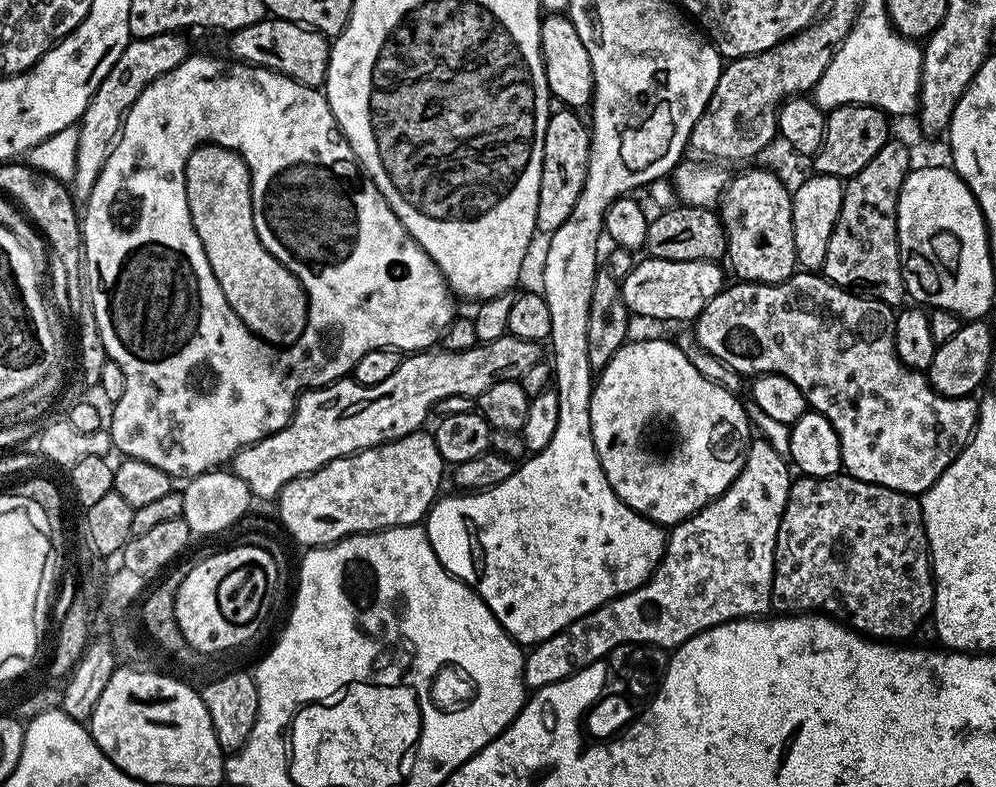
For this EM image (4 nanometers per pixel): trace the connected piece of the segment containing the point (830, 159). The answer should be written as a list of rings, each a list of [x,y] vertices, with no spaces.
[[[843,104],[831,109],[824,118],[824,137],[816,155],[811,157],[815,171],[822,176],[847,178],[858,174],[884,143],[890,138],[888,132],[889,117],[881,108],[872,104]]]

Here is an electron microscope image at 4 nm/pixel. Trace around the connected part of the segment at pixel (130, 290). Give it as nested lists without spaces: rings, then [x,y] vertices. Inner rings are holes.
[[[189,55],[188,59],[182,62],[182,66],[174,66],[170,74],[162,74],[162,78],[150,82],[150,86],[146,86],[142,94],[138,94],[138,102],[130,106],[128,115],[124,117],[124,126],[102,166],[102,174],[98,174],[98,182],[94,182],[94,190],[90,190],[86,201],[88,209],[83,209],[82,212],[82,264],[86,269],[87,299],[90,301],[94,318],[97,319],[98,332],[101,334],[107,359],[118,362],[118,366],[122,366],[122,374],[126,374],[126,390],[122,390],[122,398],[118,398],[118,402],[111,405],[112,421],[109,424],[107,421],[106,432],[108,428],[112,435],[112,444],[121,452],[121,457],[150,462],[150,466],[166,470],[166,474],[173,478],[191,478],[219,469],[227,465],[240,449],[249,448],[271,432],[282,430],[288,425],[301,392],[305,389],[322,388],[337,378],[347,377],[358,358],[362,358],[362,354],[370,350],[394,348],[401,353],[411,354],[417,350],[431,349],[435,345],[432,343],[435,340],[437,343],[443,337],[454,315],[454,296],[444,280],[444,275],[426,254],[426,250],[422,250],[416,239],[404,229],[386,198],[362,171],[360,161],[353,154],[344,133],[336,125],[327,95],[319,87],[302,85],[276,71],[224,60],[219,60],[216,56]],[[203,144],[216,144],[232,149],[244,159],[252,178],[253,218],[258,238],[262,238],[262,246],[266,246],[266,250],[270,250],[270,254],[274,254],[274,258],[278,258],[278,262],[282,262],[282,266],[286,266],[286,270],[290,270],[290,274],[298,278],[308,296],[308,325],[298,339],[285,348],[261,340],[243,324],[238,314],[230,310],[222,294],[222,286],[218,286],[218,278],[214,278],[214,270],[210,270],[206,250],[202,250],[202,242],[191,222],[184,177],[191,152]],[[331,332],[336,335],[336,345],[332,348],[332,356],[328,356],[324,339]],[[199,368],[212,372],[212,385],[205,392],[196,385],[196,380],[192,377]]]

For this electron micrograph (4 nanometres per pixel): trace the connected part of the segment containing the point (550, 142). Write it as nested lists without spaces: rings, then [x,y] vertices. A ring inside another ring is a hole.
[[[563,106],[557,107],[546,122],[546,138],[542,150],[542,182],[538,186],[538,214],[536,230],[540,234],[550,234],[570,218],[570,210],[582,194],[582,186],[588,173],[588,159],[592,134],[579,111]]]

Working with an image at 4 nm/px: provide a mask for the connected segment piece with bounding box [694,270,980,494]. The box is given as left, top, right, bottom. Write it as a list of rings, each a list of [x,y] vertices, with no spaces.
[[[797,270],[793,272],[790,279],[777,284],[735,283],[729,283],[725,286],[715,298],[706,302],[706,306],[696,315],[694,335],[697,346],[714,354],[714,358],[726,362],[726,366],[730,366],[735,372],[740,373],[741,377],[769,376],[773,372],[779,376],[790,378],[790,382],[794,382],[794,386],[798,386],[798,390],[802,390],[802,394],[808,399],[811,411],[821,412],[830,422],[830,426],[834,426],[840,443],[840,462],[847,475],[858,478],[862,482],[870,482],[890,490],[913,494],[923,494],[930,486],[934,486],[934,482],[938,482],[942,470],[946,470],[946,466],[950,466],[950,462],[954,462],[954,458],[958,458],[958,454],[968,444],[969,438],[976,430],[976,419],[980,416],[980,409],[972,396],[959,397],[938,394],[932,388],[932,384],[923,371],[908,368],[902,363],[894,350],[896,312],[893,305],[883,304],[880,300],[873,300],[867,295],[840,288],[838,285],[830,283],[822,274],[817,274],[812,270]]]

